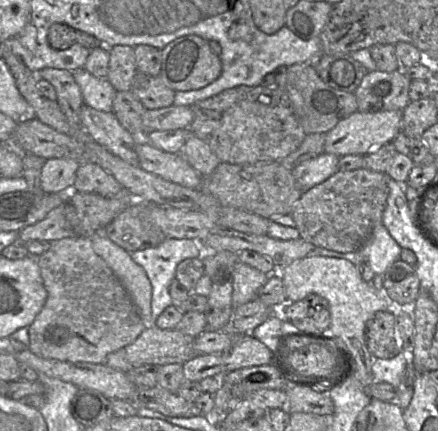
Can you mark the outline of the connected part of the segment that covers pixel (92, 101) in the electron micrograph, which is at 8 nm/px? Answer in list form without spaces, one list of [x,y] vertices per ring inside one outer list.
[[[84,68],[74,71],[73,77],[80,87],[84,104],[103,112],[113,111],[117,92],[107,78],[95,77]]]

